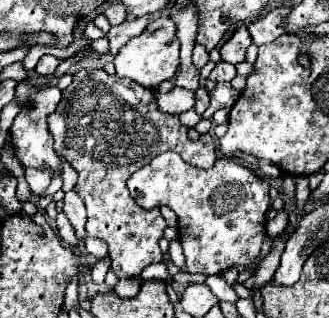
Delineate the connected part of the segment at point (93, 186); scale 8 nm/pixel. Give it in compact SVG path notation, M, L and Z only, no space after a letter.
M80 69L72 75L72 83L62 91L58 109L48 117L48 129L54 137L56 153L78 171L74 191L88 209L86 233L106 241L116 277L132 279L148 265L160 263L158 239L166 229L166 221L160 209L146 211L138 207L130 197L126 181L162 151L176 151L194 167L212 167L216 161L212 137L206 133L198 141L190 141L188 127L178 121L178 115L162 113L150 89L108 75L104 69Z

